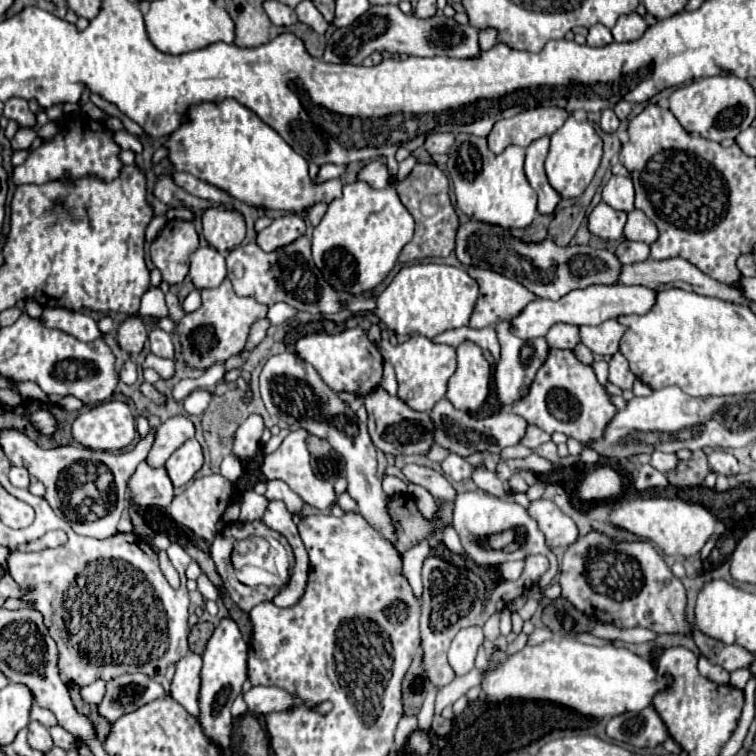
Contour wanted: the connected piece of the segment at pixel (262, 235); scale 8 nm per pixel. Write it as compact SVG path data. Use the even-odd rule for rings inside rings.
M287 214L281 218L275 218L271 226L263 228L257 234L257 246L261 246L265 252L273 252L281 246L291 244L301 234L305 234L305 222L297 214Z

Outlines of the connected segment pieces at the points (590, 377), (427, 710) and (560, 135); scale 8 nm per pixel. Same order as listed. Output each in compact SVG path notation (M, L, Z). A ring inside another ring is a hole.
M549 350L549 358L537 372L529 394L519 400L511 412L549 434L559 430L585 444L603 434L617 408L611 404L605 388L597 382L591 366L581 364L571 350Z
M431 688L425 702L423 702L423 708L421 712L417 714L417 720L419 720L419 730L426 732L431 731L433 721L433 704L435 704L435 694L437 694L437 688Z
M573 116L551 136L549 156L545 160L545 174L549 184L561 198L577 198L591 184L603 154L603 140L587 120L575 120Z

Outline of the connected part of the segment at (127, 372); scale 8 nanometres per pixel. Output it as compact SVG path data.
M127 360L125 366L123 366L123 370L121 370L119 374L121 374L121 382L125 382L125 384L135 384L135 380L137 380L137 370L135 370L133 360Z

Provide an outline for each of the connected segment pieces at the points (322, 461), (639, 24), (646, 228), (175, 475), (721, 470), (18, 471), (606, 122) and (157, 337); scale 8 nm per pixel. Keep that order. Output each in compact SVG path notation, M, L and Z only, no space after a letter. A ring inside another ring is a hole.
M309 436L307 448L313 458L315 474L327 480L335 480L339 476L339 454L329 446L329 442L323 438Z
M631 12L631 14L625 14L623 18L619 18L611 32L613 32L615 42L631 42L631 40L641 38L645 34L645 30L647 30L645 18L639 16L637 12Z
M631 210L627 212L627 224L625 224L623 236L627 240L639 240L639 242L651 244L657 240L657 228L641 210Z
M191 438L169 456L169 460L165 462L165 470L167 470L173 486L181 488L193 480L193 476L201 468L201 464L203 464L203 450L201 450L199 442L195 438Z
M711 450L707 458L709 458L709 466L717 474L723 474L727 478L739 474L739 464L737 464L737 458L733 454L729 454L725 450Z
M13 466L9 472L9 482L17 488L29 488L29 474L25 468L17 468Z
M607 108L607 110L603 110L599 124L601 124L601 128L605 132L615 132L619 128L619 118L615 116L615 112L611 108Z
M151 330L149 332L149 346L151 346L151 352L155 356L161 356L161 358L173 358L173 352L175 352L175 346L171 342L171 336L163 330Z

